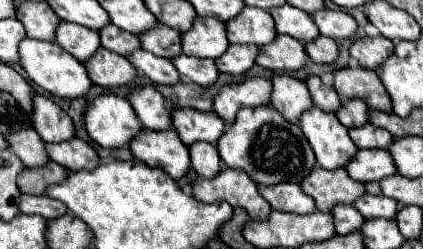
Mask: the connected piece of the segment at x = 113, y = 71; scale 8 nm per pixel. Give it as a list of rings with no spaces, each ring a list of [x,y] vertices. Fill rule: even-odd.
[[[104,47],[84,65],[86,65],[92,81],[104,89],[134,85],[134,81],[138,77],[136,67],[132,67],[132,63],[126,57],[112,53]]]

